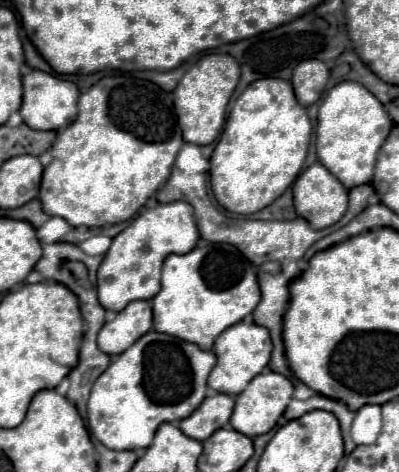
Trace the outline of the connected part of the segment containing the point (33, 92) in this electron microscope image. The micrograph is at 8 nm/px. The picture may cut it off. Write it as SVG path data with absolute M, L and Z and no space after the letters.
M30 70L28 74L22 76L22 84L24 84L24 102L22 102L20 114L30 128L34 128L34 130L58 130L58 128L64 128L70 122L74 122L74 118L78 114L76 102L80 96L80 90L74 82L56 78L52 74L42 72L42 70Z

